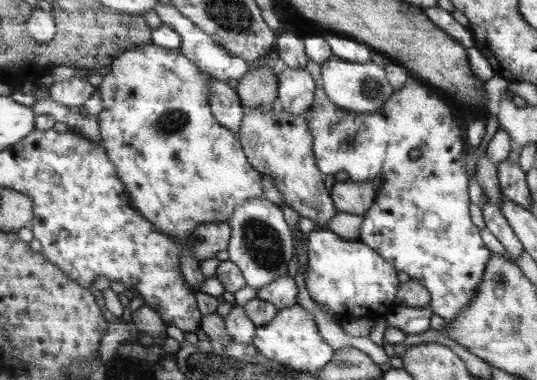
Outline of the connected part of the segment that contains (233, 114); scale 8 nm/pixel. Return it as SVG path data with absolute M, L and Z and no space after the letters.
M208 80L210 109L222 126L234 131L239 131L245 110L237 95L237 90L232 89L227 82Z

